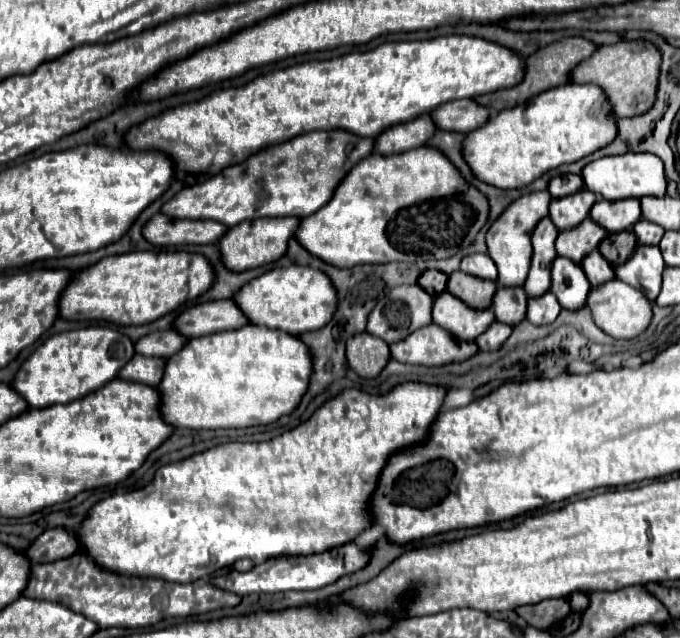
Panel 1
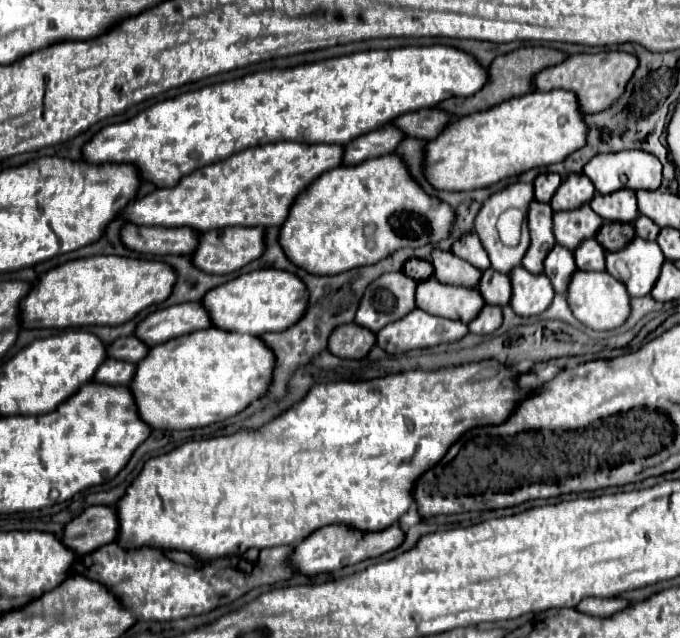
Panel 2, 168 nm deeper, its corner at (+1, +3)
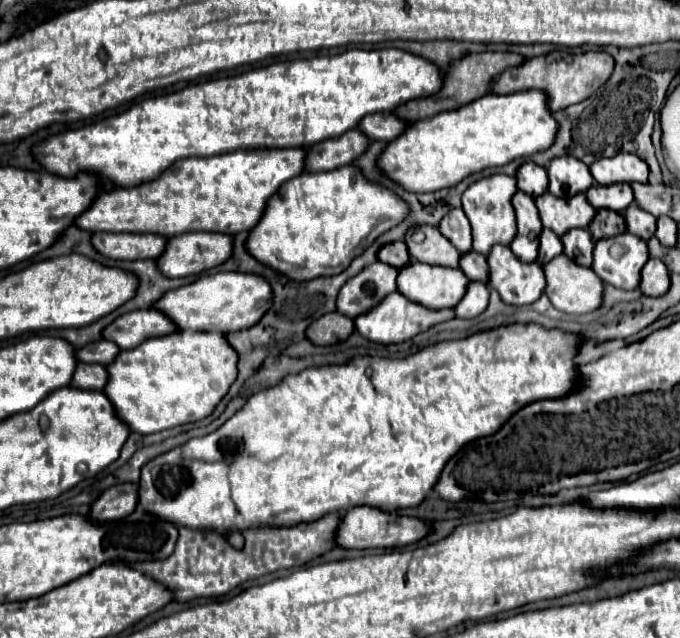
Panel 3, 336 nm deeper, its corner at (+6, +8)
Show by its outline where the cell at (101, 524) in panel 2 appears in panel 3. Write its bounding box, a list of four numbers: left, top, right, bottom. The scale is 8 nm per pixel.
[89,484,137,524]

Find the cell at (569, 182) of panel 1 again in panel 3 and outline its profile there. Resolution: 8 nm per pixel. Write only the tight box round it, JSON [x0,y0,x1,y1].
[517,162,547,196]

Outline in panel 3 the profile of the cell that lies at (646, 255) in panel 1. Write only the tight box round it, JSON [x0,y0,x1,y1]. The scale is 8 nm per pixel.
[593,232,649,290]

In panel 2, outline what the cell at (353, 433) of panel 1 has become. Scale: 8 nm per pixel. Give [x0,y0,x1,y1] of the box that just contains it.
[116,359,530,559]

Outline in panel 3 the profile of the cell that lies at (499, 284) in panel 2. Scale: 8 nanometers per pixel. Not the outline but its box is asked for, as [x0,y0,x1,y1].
[461,252,489,282]

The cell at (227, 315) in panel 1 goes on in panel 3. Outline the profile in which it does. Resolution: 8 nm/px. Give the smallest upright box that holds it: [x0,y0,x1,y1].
[103,308,177,350]

